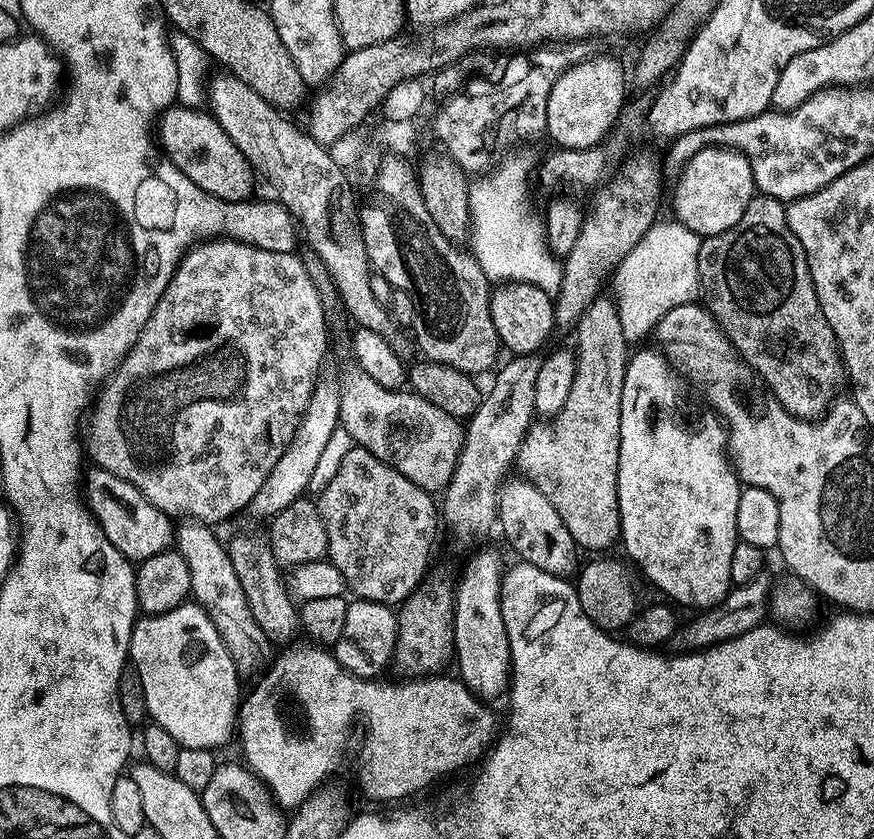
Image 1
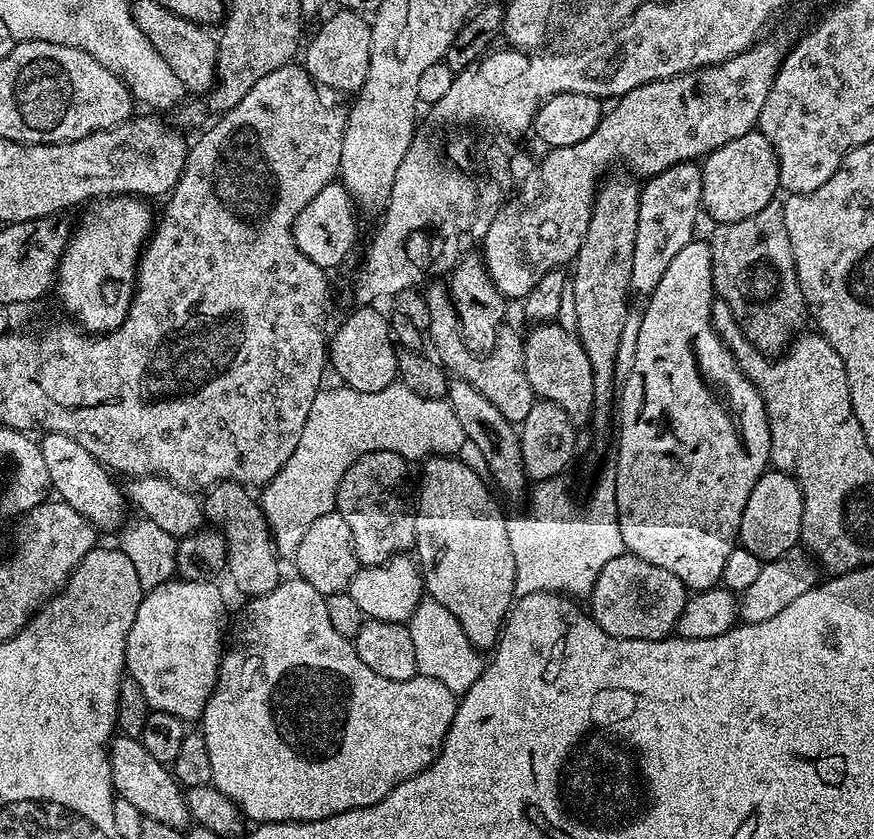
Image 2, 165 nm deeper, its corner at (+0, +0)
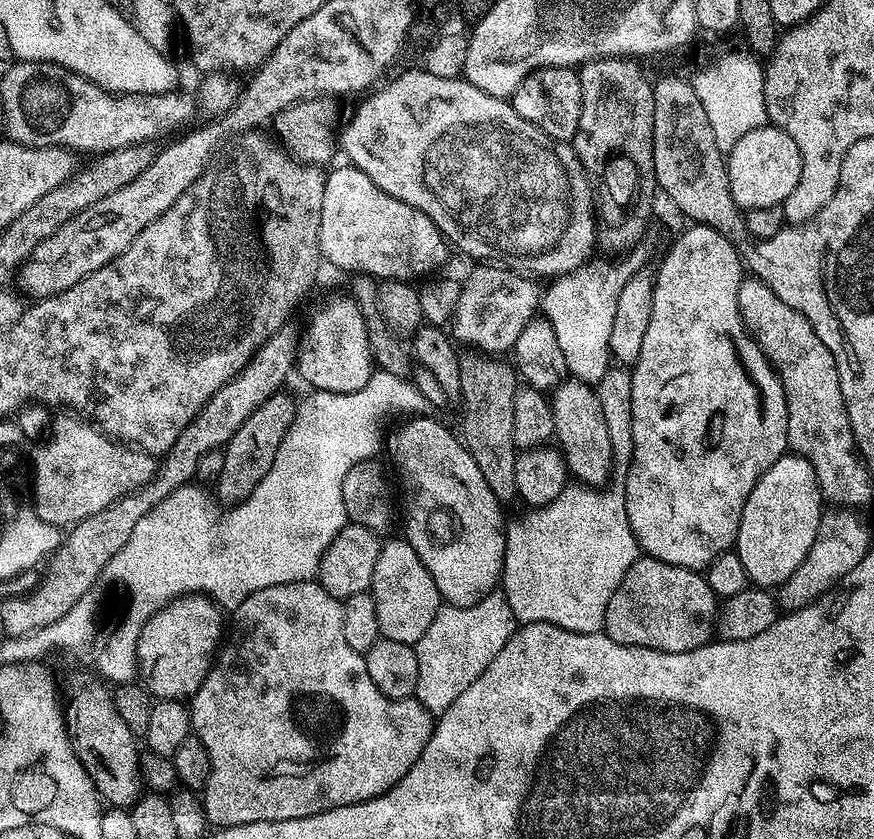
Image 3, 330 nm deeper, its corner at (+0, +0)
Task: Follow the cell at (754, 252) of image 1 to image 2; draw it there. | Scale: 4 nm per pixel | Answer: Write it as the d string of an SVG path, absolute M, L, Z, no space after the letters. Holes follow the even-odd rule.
M771 200L758 214L750 214L750 218L738 222L716 224L713 229L710 243L715 295L730 306L730 314L734 314L742 334L750 338L759 352L773 358L781 355L805 331L804 316L809 315L802 286L798 286L783 203Z

